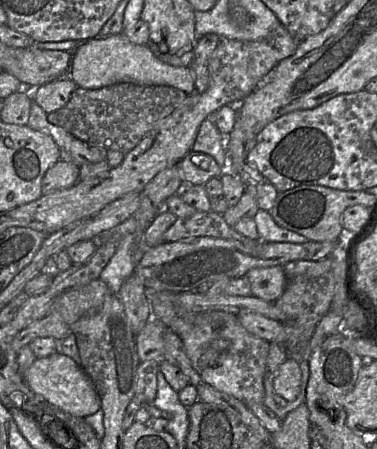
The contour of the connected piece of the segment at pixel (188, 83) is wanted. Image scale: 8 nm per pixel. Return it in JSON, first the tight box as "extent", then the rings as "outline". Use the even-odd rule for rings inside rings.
{"extent":[69,34,195,95],"outline":[[[124,34],[81,42],[72,53],[69,77],[78,87],[92,90],[128,82],[137,85],[170,86],[188,95],[195,92],[194,75],[190,67],[169,65],[159,60],[147,45],[133,44]]]}

